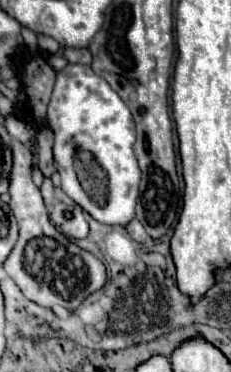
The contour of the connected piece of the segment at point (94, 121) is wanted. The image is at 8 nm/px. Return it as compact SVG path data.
M67 64L57 74L51 102L47 108L47 124L55 134L53 156L57 172L61 174L63 192L71 196L97 222L111 226L127 226L135 218L135 204L139 198L139 180L141 180L141 168L137 166L137 156L133 150L135 122L127 104L107 84L105 78L97 76L91 70L91 66Z

